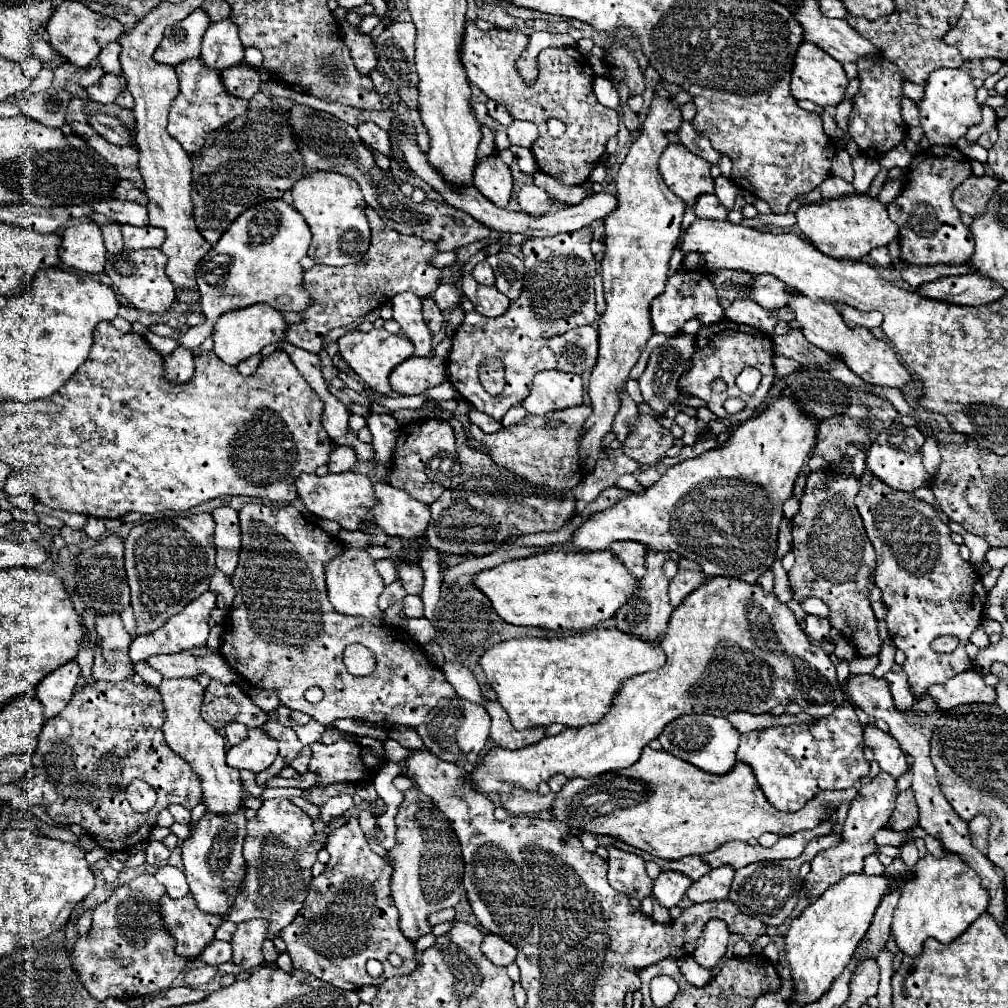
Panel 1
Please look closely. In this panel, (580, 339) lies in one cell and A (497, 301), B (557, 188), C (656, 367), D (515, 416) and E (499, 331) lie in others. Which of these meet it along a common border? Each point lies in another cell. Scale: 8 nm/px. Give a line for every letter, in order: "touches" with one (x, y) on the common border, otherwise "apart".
A: apart
B: apart
C: apart
D: apart
E: touches (558, 334)

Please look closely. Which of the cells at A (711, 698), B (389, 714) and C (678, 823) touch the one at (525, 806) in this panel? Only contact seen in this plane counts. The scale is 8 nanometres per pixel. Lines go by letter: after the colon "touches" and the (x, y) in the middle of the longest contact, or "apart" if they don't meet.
A: touches (519, 789)
B: apart
C: touches (552, 802)

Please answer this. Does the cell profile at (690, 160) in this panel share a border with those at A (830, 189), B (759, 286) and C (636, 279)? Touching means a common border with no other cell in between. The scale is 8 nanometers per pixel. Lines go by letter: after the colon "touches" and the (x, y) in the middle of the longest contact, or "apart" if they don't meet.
A: apart
B: apart
C: touches (665, 181)

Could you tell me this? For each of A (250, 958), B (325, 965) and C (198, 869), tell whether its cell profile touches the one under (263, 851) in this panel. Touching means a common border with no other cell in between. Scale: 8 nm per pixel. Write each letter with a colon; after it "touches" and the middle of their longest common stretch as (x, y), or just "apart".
A: touches (259, 918)
B: touches (299, 909)
C: touches (242, 852)

